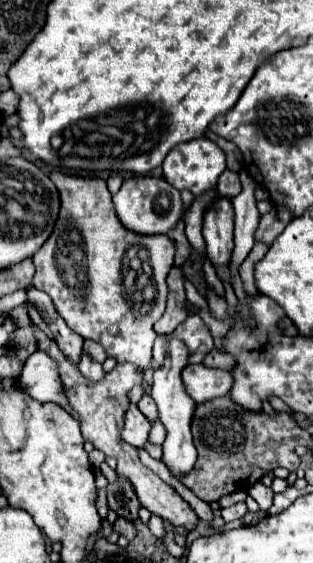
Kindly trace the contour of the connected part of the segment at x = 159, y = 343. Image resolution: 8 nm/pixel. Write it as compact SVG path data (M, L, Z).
M157 336L157 340L155 340L155 346L153 346L153 366L159 366L161 360L165 360L165 350L163 350L165 340L169 340L169 336Z

